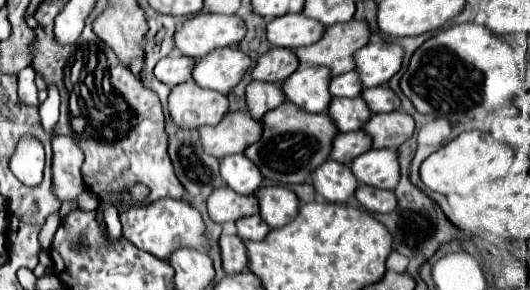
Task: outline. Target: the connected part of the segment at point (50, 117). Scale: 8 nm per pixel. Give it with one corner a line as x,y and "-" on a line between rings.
56,83
48,85
48,99
44,103
40,103
38,111
42,117
42,127
46,127
46,131
52,131
54,125
58,123
58,107
60,107
60,93

